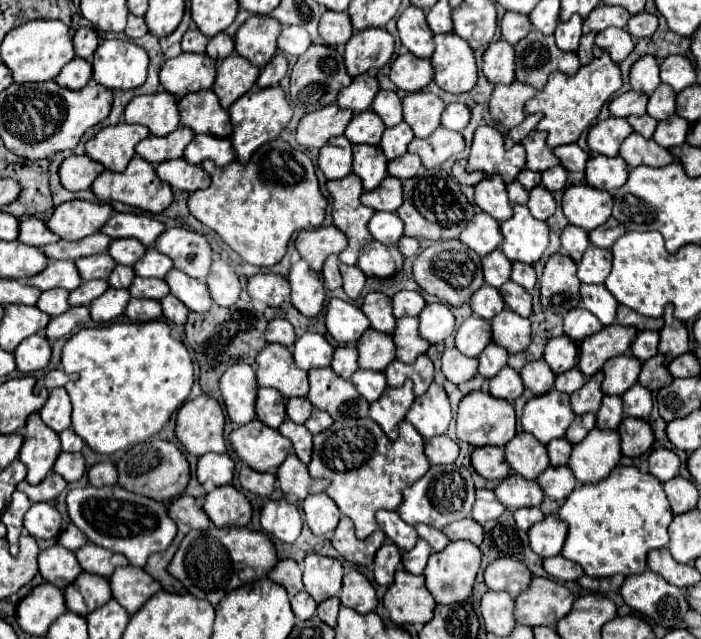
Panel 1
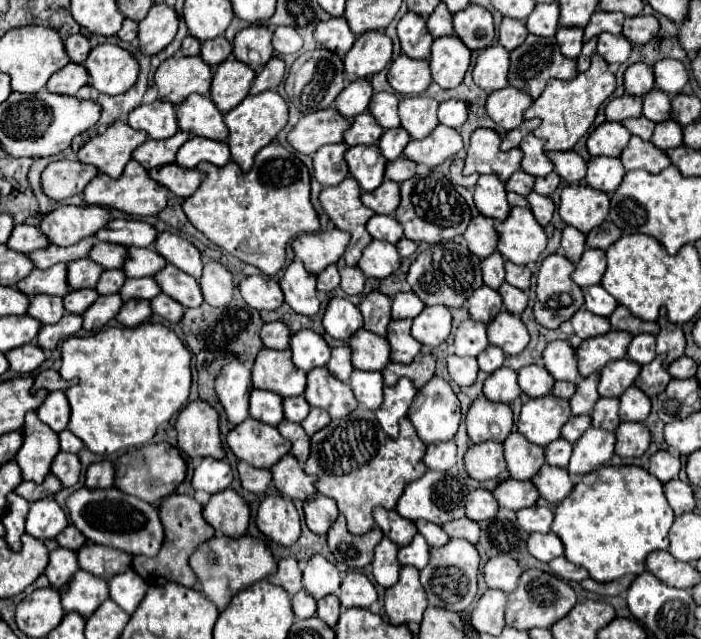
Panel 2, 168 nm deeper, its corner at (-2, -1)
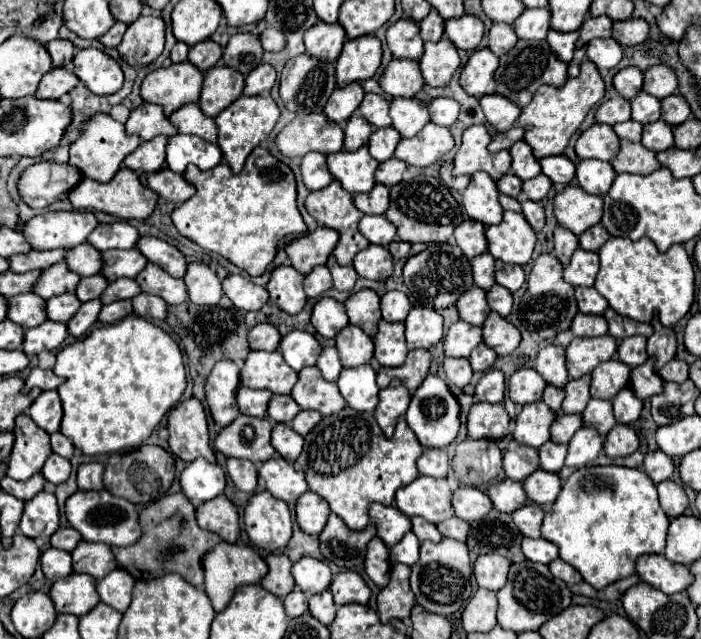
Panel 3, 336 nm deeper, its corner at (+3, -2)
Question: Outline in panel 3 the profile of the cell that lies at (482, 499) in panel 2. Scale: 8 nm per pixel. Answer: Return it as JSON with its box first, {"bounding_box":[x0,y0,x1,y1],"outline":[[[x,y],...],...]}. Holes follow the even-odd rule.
{"bounding_box":[452,485,492,523],"outline":[[[460,485],[452,495],[452,507],[456,511],[456,517],[470,523],[482,519],[492,509],[492,501],[480,489]]]}

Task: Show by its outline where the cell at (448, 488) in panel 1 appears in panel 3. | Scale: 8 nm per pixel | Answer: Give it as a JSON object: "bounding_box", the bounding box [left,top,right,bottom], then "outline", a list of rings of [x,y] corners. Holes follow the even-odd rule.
{"bounding_box":[396,475,454,523],"outline":[[[420,475],[408,487],[396,491],[396,507],[408,515],[420,515],[430,523],[440,523],[454,517],[452,511],[452,489],[446,479],[434,479]]]}

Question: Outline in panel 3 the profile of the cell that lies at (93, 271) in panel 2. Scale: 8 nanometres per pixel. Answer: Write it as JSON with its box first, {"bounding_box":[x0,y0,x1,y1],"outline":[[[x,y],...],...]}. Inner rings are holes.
{"bounding_box":[32,261,80,299],"outline":[[[60,261],[60,263],[56,263],[56,265],[52,265],[40,273],[32,291],[36,295],[40,295],[42,299],[50,299],[54,295],[74,293],[78,281],[80,281],[80,277],[72,275],[72,271],[68,271],[66,263]]]}

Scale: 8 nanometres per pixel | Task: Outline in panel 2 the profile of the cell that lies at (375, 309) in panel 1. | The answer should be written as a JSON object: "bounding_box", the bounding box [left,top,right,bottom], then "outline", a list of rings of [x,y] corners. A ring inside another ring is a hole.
{"bounding_box":[359,292,391,336],"outline":[[[371,292],[359,304],[359,310],[365,318],[365,330],[375,332],[379,336],[387,334],[387,326],[391,322],[391,298],[381,292]]]}

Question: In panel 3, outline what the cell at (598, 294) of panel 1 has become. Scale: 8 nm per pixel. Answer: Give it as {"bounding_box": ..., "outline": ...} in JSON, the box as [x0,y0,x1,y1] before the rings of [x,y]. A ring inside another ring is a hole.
{"bounding_box":[576,287,608,315],"outline":[[[576,287],[576,303],[580,313],[602,315],[608,307],[608,301],[594,287]]]}

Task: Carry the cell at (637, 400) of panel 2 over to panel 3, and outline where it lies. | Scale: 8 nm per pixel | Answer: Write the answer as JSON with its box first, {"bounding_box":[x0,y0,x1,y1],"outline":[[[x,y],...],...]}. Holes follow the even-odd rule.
{"bounding_box":[612,387,642,425],"outline":[[[624,387],[624,391],[620,391],[612,399],[612,405],[614,405],[616,421],[624,425],[632,425],[640,417],[640,411],[642,411],[642,401],[632,395],[630,387]]]}

